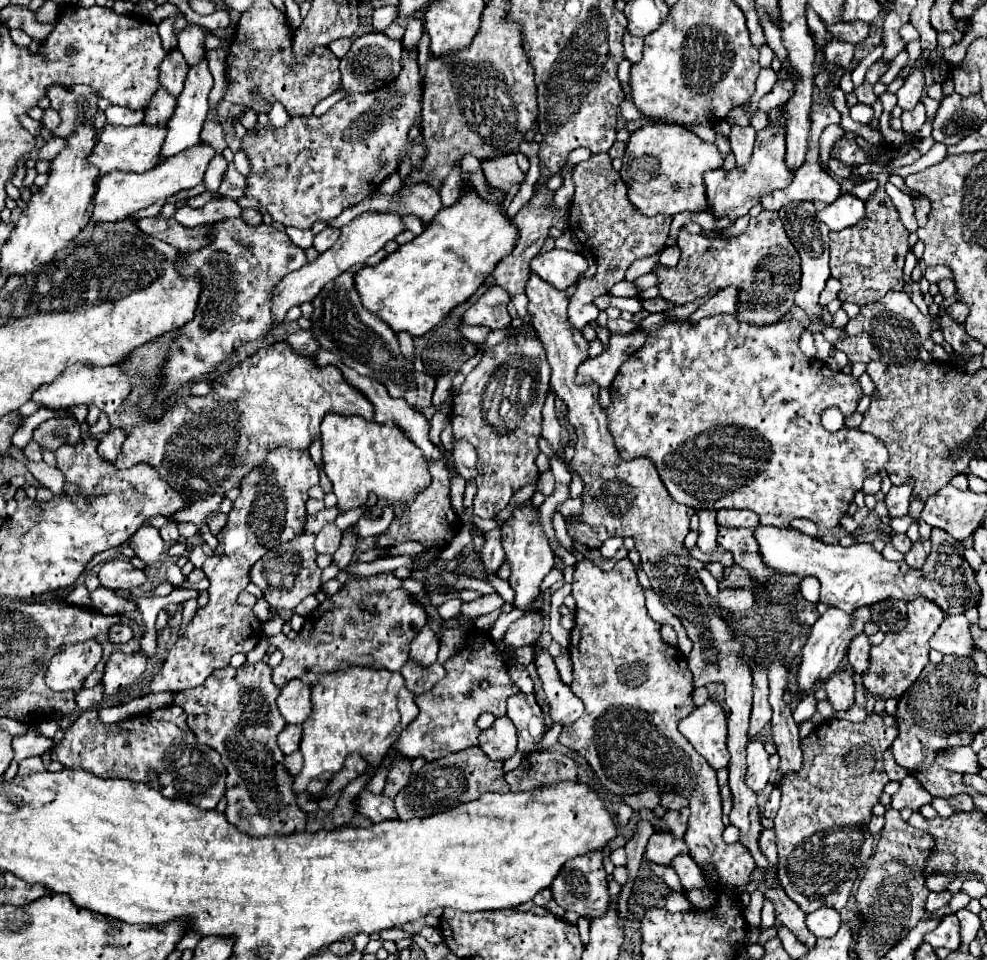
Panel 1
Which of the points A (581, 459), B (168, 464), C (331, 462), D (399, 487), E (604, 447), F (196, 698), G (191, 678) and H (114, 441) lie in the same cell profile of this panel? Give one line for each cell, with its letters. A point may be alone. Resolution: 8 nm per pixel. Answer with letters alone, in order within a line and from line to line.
A E
B
C D
F
G
H

